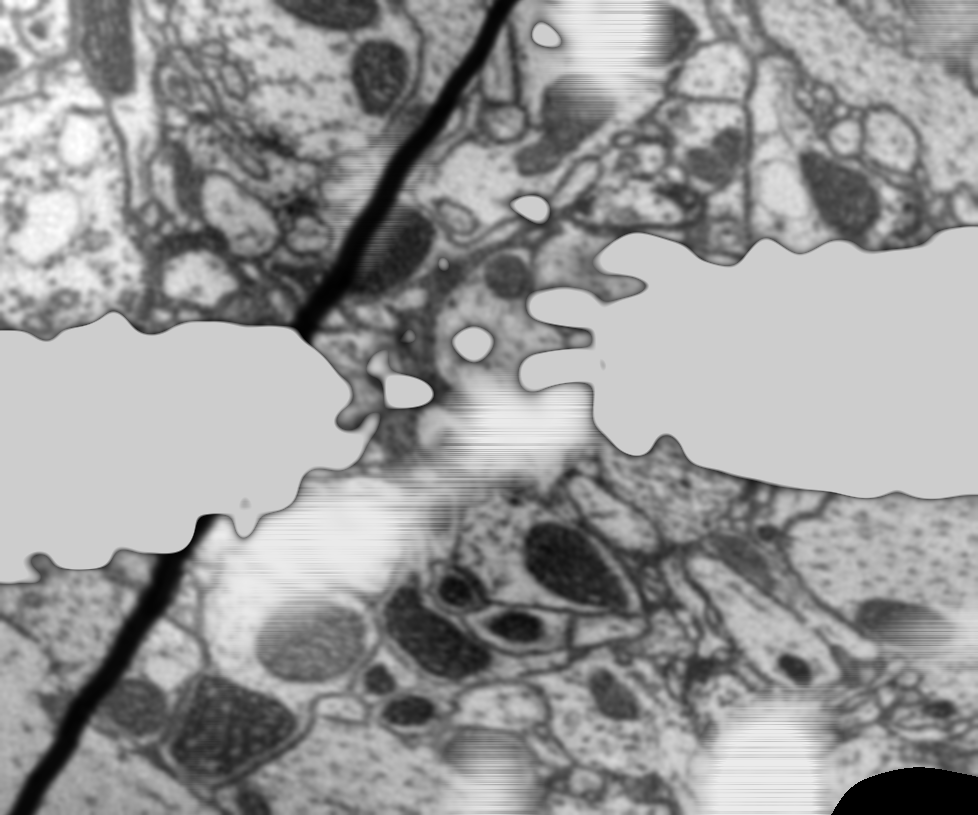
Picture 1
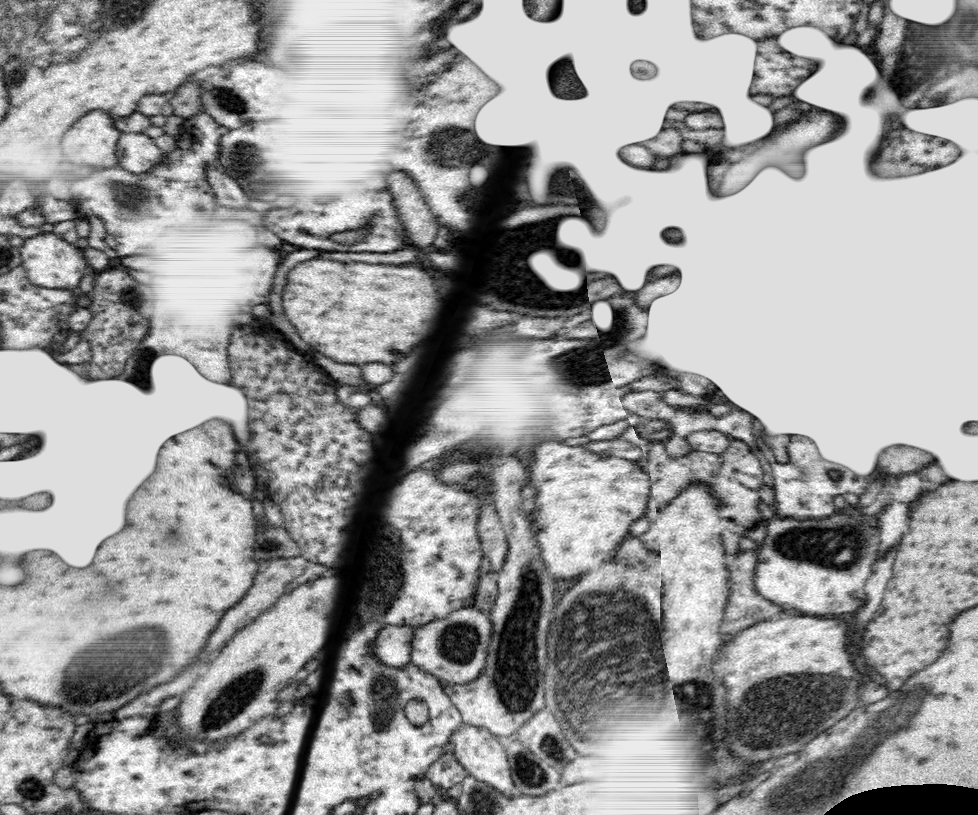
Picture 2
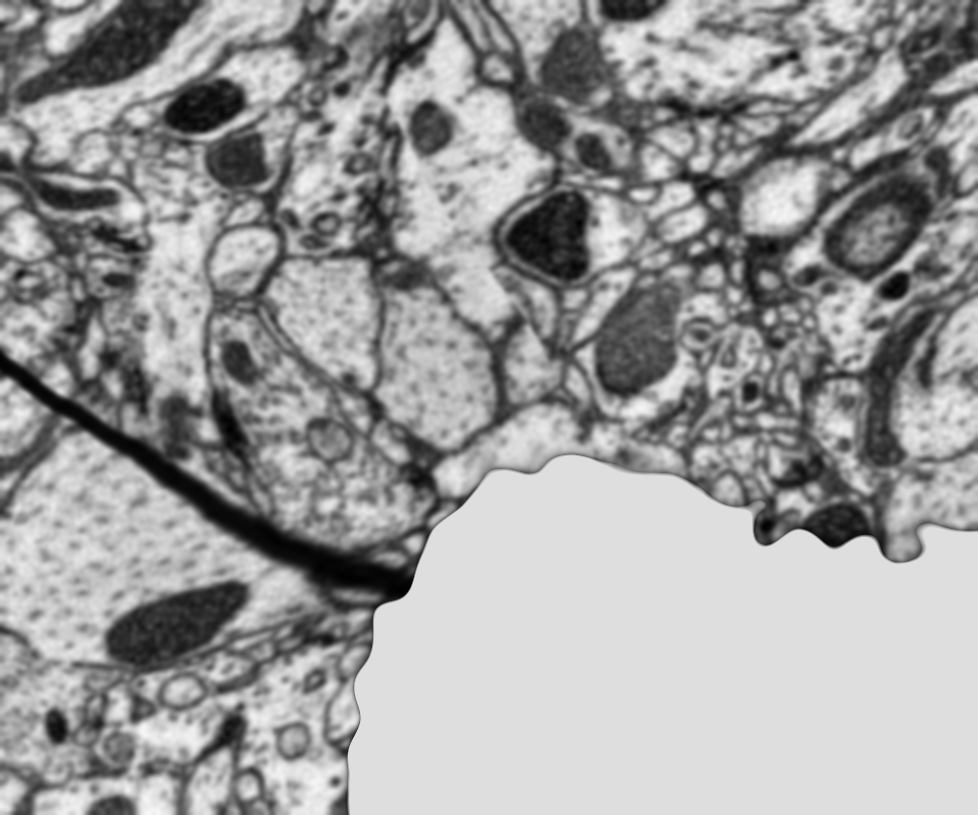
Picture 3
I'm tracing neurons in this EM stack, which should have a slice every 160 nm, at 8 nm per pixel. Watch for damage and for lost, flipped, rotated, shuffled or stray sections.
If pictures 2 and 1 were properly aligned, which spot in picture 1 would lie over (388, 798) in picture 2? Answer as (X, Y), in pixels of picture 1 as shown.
(611, 770)

